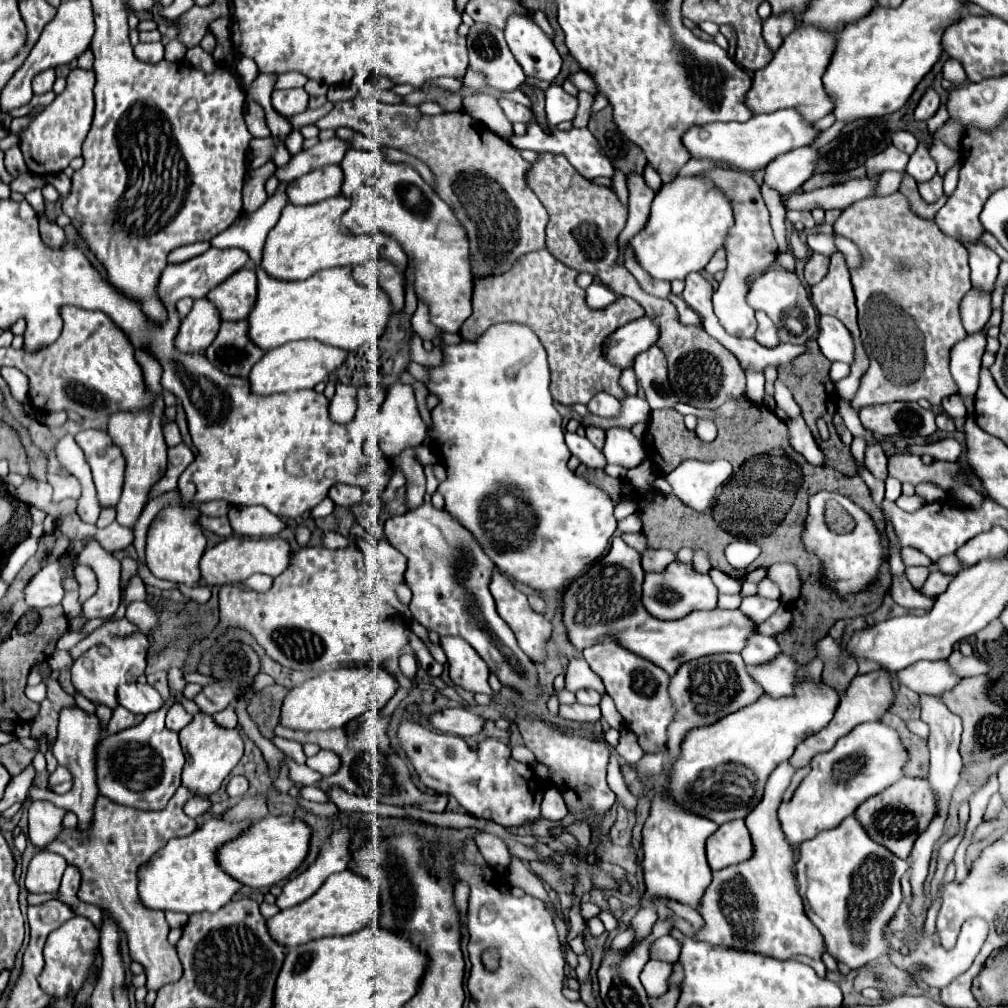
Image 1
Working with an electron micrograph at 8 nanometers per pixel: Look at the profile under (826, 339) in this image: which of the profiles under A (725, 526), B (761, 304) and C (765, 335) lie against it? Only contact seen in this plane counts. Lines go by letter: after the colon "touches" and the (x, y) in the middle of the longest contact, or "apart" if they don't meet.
A: touches (821, 351)
B: touches (817, 326)
C: apart

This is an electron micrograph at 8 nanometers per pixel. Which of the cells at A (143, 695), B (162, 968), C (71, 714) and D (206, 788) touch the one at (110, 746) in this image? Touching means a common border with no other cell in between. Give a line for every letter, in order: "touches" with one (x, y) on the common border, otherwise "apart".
A: touches (157, 709)
B: touches (136, 808)
C: touches (94, 769)
D: touches (184, 755)

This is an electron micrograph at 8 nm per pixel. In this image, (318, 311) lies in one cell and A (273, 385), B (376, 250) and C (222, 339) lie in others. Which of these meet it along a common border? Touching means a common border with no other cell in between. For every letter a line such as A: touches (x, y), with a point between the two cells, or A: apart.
A: touches (309, 339)
B: touches (300, 280)
C: touches (251, 339)

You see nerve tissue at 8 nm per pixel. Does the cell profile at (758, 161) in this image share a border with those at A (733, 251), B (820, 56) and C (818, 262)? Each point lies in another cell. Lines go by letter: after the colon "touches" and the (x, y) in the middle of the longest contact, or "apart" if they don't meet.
A: touches (738, 169)
B: touches (786, 108)
C: apart

